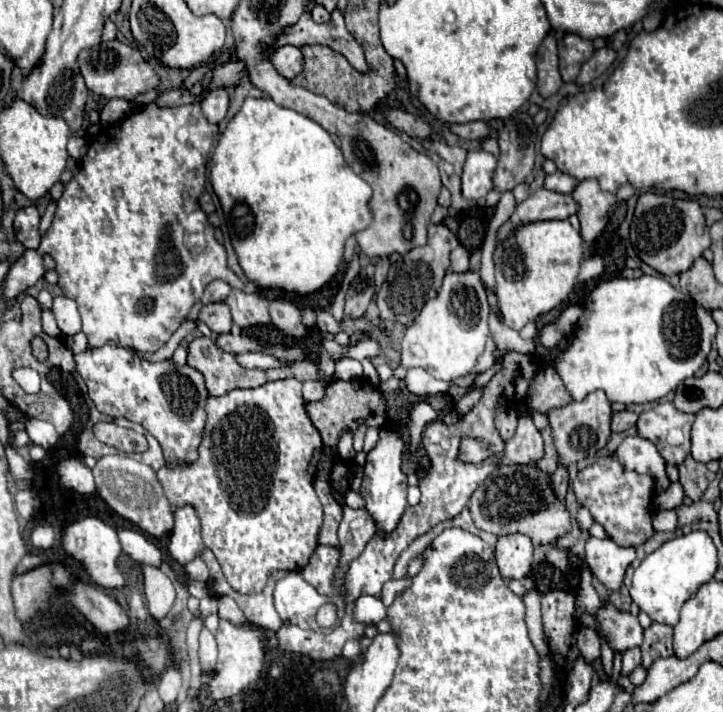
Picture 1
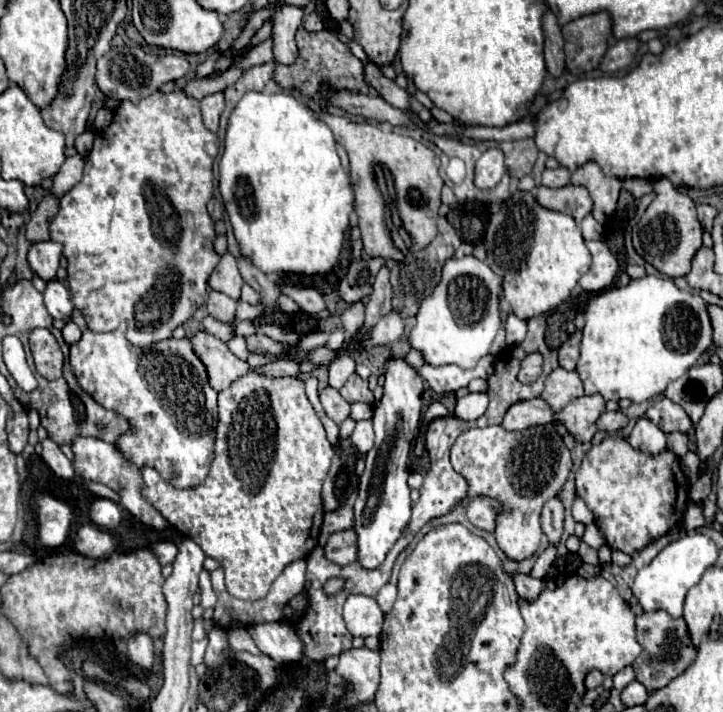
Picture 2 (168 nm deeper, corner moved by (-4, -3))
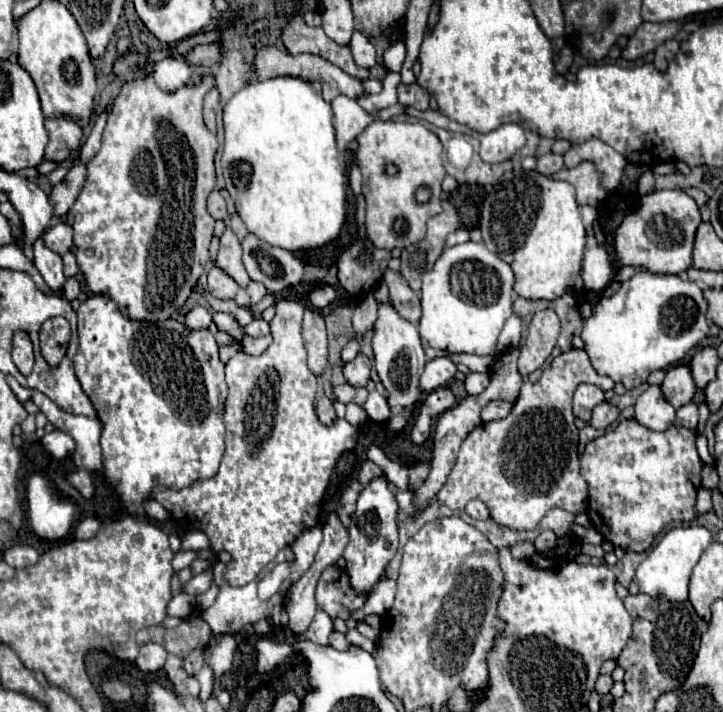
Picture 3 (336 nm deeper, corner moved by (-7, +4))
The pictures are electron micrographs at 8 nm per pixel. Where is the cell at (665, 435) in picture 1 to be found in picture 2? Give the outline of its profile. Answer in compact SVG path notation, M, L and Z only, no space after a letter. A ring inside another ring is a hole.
M666 397L658 399L654 405L650 405L642 417L650 419L654 425L658 425L666 435L690 433L690 429L692 429L692 421L684 413L684 409L680 409L680 405L668 401Z

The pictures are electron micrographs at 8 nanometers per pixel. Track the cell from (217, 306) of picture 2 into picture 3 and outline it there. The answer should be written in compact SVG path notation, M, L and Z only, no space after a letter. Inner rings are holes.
M213 266L209 272L209 290L215 298L227 300L227 298L235 298L239 284L229 274L225 274L221 268Z

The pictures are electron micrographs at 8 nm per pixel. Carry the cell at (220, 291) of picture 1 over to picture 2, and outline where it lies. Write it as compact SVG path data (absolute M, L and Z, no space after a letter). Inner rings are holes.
M226 253L222 255L222 261L218 263L218 267L214 269L208 285L210 289L214 291L220 291L232 299L240 299L240 287L242 287L242 277L240 277L240 271L238 271L238 265L236 265L236 259Z

